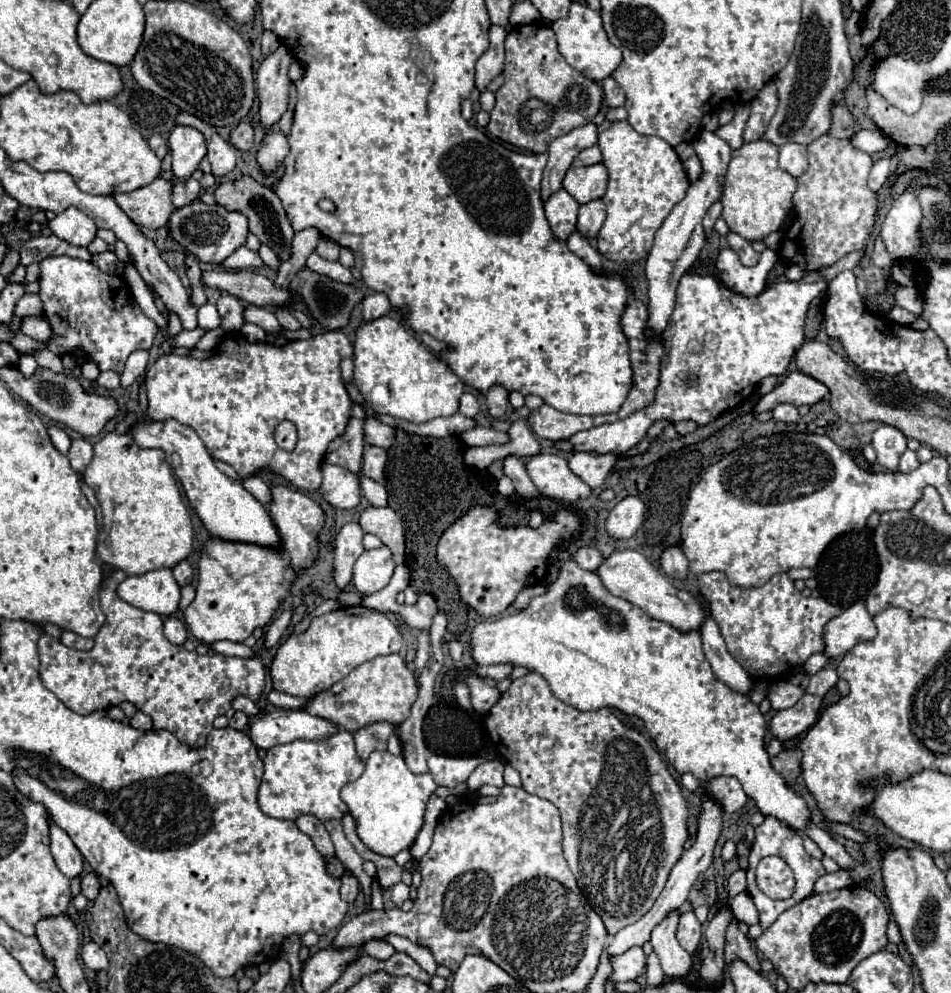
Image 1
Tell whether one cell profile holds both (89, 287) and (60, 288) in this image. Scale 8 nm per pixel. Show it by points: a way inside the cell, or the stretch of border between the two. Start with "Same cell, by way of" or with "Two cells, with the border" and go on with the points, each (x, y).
Same cell, by way of (75, 287)

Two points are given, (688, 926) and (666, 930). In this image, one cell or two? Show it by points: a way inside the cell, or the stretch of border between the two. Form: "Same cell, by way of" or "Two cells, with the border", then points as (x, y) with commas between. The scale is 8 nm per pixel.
Two cells, with the border (683, 911), (678, 922), (676, 938), (680, 946), (692, 956)

